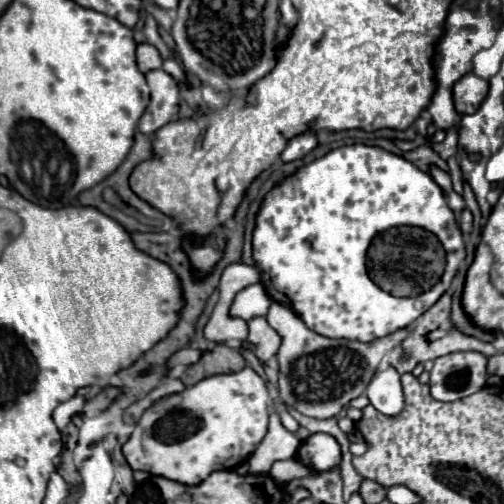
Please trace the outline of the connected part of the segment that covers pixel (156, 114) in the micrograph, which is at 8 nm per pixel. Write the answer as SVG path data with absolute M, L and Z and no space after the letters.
M162 69L148 71L146 81L150 87L150 105L146 107L146 111L138 123L138 131L150 135L156 129L160 129L166 123L176 119L180 97L178 97L176 79Z

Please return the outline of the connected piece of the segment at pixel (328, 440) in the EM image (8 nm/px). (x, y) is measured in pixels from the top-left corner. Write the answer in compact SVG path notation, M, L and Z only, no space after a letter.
M314 433L306 441L302 441L298 449L298 461L322 473L340 463L340 445L332 435Z

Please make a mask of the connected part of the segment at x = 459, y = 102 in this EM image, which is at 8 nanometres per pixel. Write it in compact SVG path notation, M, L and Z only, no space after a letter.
M468 73L458 83L452 87L452 99L454 99L454 109L458 115L472 115L480 103L484 101L488 93L488 81Z

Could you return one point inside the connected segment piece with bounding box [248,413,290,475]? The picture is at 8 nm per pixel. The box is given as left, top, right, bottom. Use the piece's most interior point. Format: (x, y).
(273, 447)

